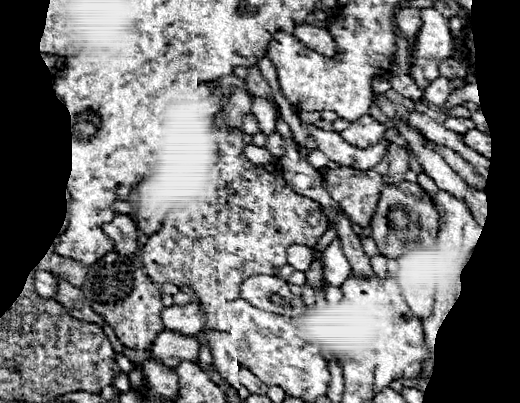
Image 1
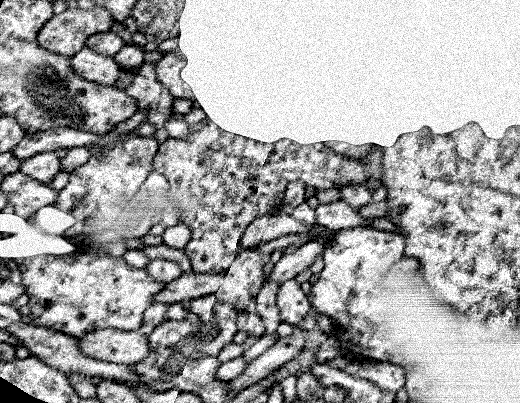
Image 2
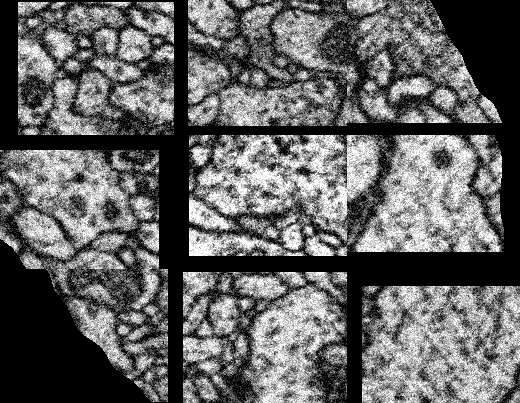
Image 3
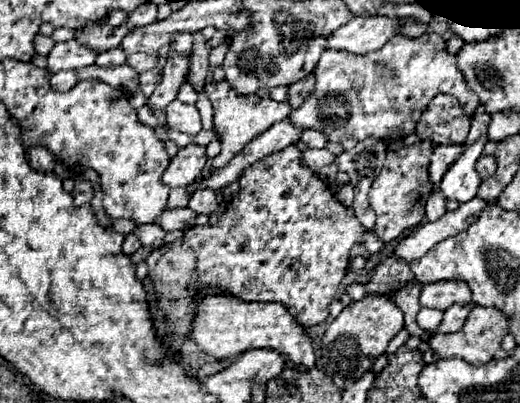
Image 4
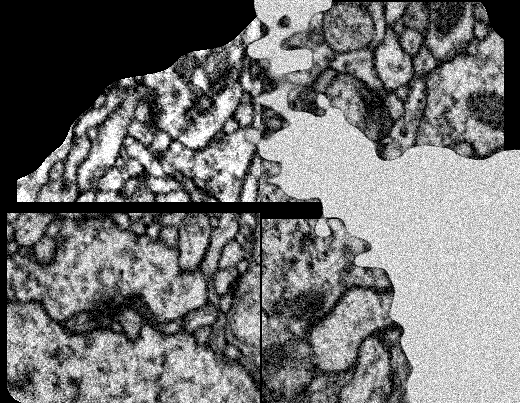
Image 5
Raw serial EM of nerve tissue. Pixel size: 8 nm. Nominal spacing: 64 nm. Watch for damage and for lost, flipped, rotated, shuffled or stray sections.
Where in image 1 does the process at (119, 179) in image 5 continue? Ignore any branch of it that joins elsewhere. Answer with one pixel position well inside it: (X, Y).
(434, 42)

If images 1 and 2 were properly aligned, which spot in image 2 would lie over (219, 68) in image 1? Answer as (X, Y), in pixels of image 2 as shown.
(387, 178)

